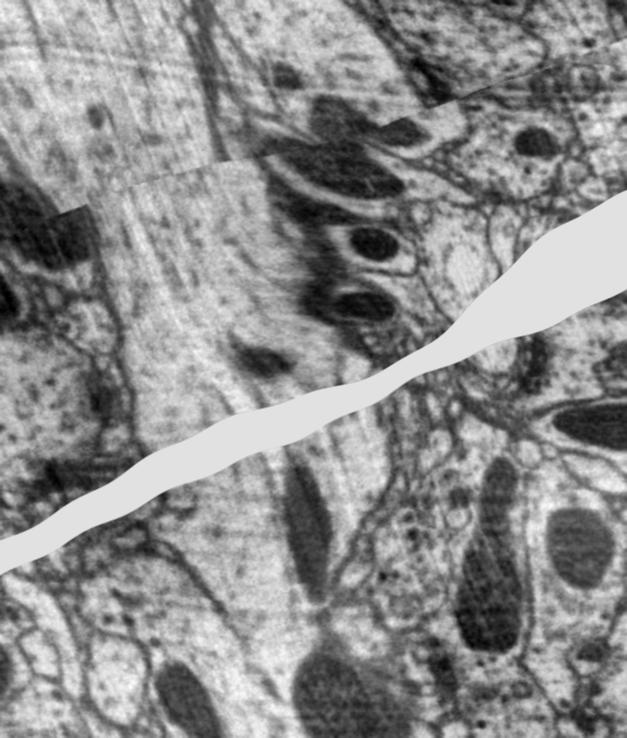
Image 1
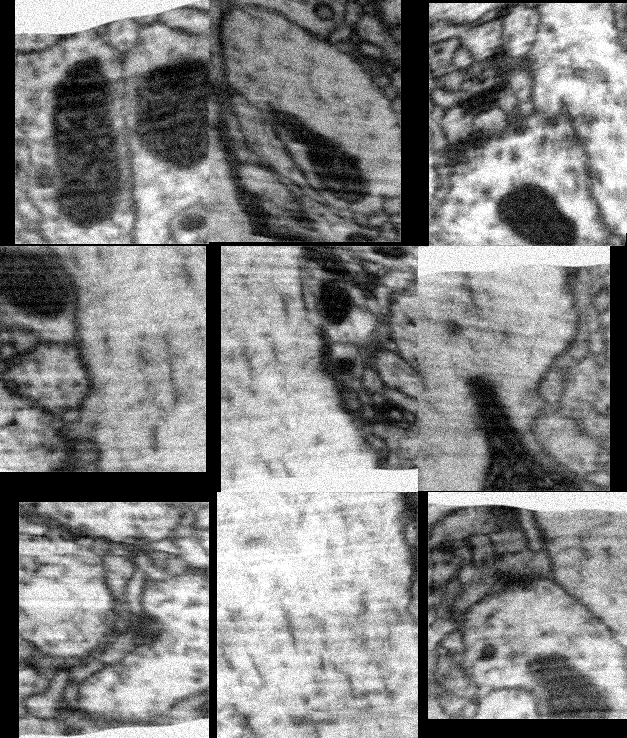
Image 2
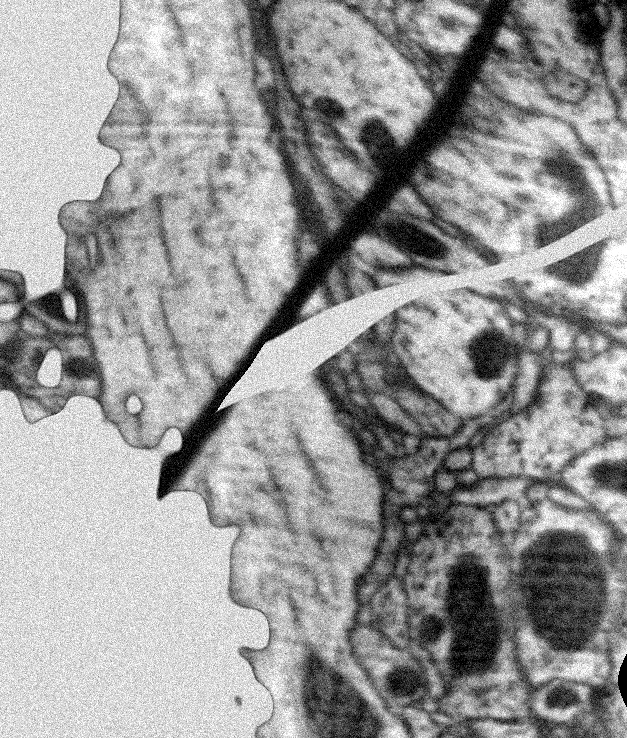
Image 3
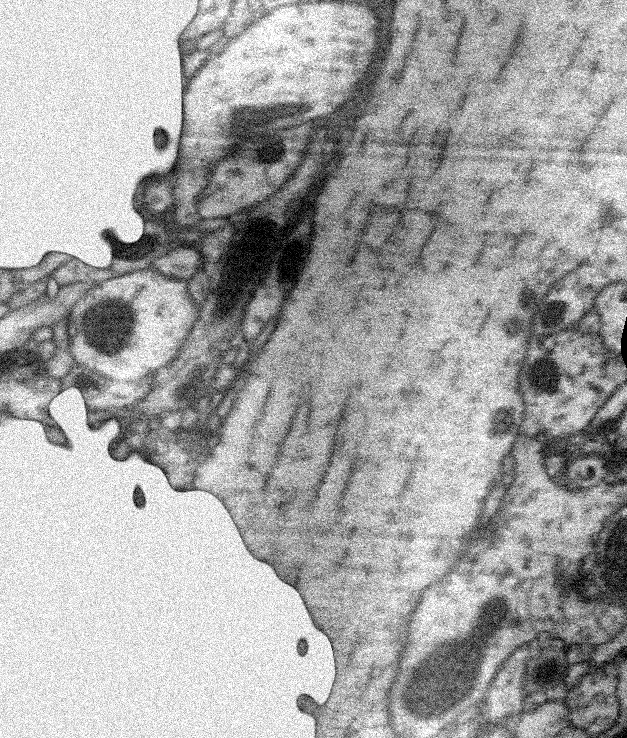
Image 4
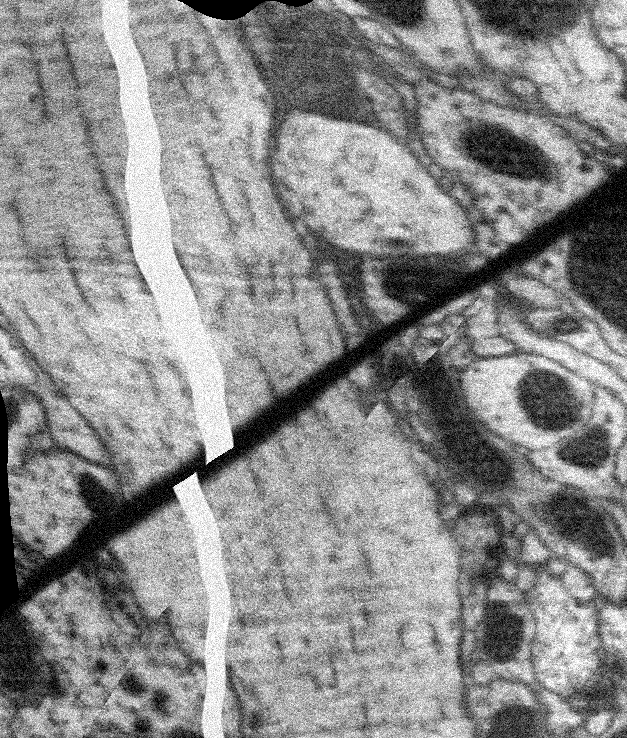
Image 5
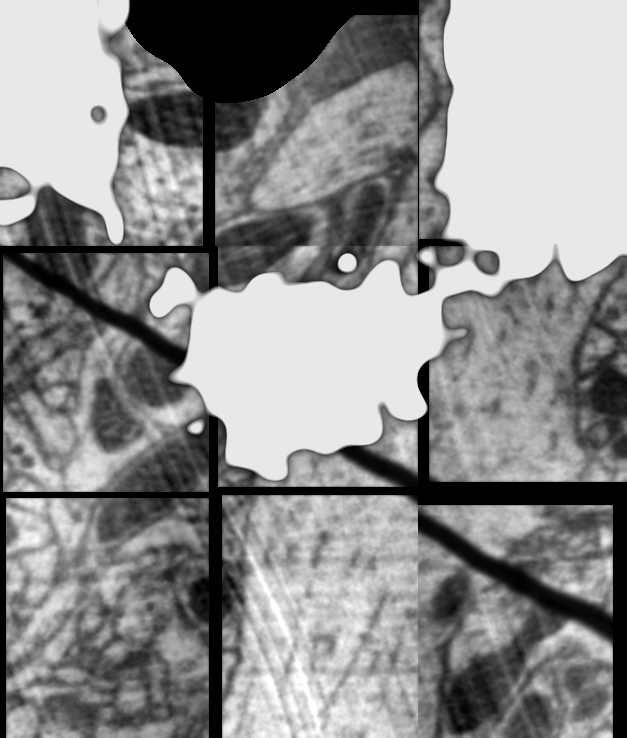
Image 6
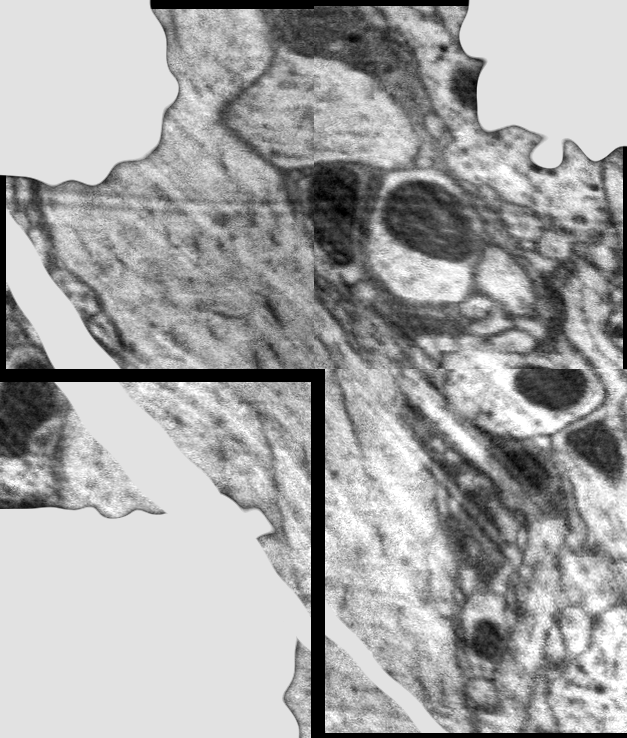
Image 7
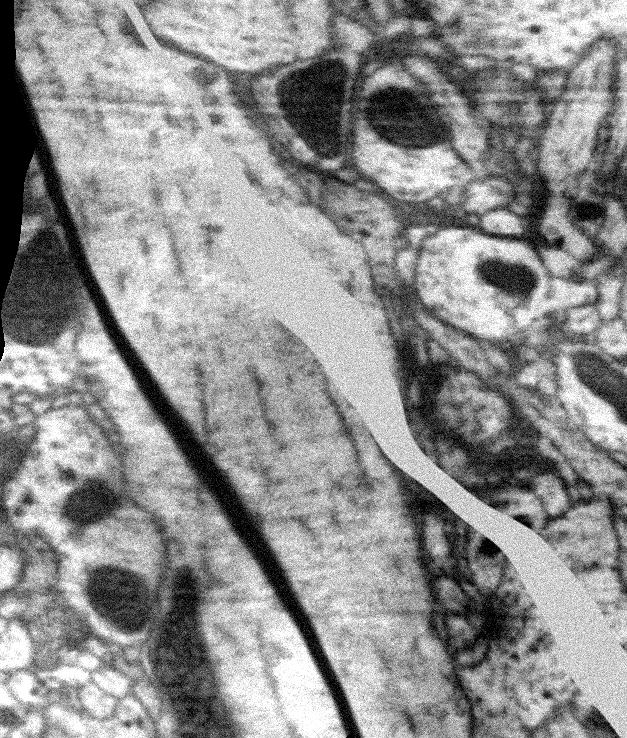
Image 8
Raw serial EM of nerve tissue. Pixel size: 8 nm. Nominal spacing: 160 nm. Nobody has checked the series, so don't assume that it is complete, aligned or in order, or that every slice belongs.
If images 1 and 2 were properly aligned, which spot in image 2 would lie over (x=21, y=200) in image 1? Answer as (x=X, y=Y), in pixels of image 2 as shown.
(x=43, y=255)

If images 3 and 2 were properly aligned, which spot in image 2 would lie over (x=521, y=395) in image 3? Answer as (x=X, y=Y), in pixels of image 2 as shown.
(x=132, y=632)

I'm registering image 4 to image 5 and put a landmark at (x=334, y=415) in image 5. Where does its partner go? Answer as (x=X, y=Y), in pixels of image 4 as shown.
(x=304, y=328)

